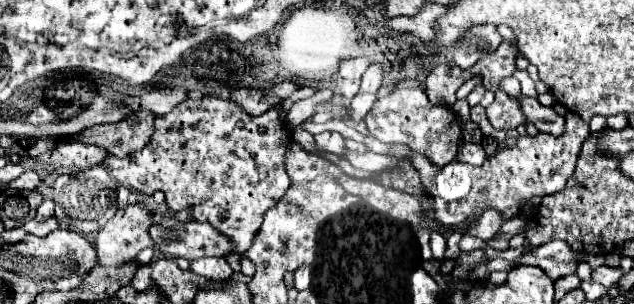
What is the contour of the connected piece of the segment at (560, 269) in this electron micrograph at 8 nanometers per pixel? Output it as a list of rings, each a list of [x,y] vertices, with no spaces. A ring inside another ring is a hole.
[[[553,240],[547,244],[541,244],[537,248],[527,250],[525,254],[514,260],[496,258],[489,262],[489,271],[509,271],[519,265],[532,265],[547,270],[547,276],[553,280],[563,278],[567,274],[575,274],[577,266],[585,262],[585,254],[569,248],[563,240]]]

